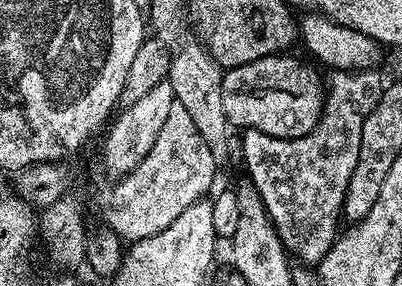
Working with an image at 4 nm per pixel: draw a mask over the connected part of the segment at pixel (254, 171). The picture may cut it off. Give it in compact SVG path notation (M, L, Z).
M357 69L355 71L332 71L329 77L325 80L325 95L323 97L323 112L320 114L320 120L316 124L316 128L311 133L305 134L304 137L295 137L292 140L286 140L281 137L269 137L265 133L255 131L244 131L243 135L243 160L247 163L247 172L250 183L255 185L255 188L261 194L263 204L267 208L267 212L271 216L272 223L275 224L275 230L279 235L284 248L292 257L295 256L296 261L302 262L307 266L317 266L325 258L325 254L329 254L329 250L337 239L340 233L339 220L343 216L343 203L345 202L345 194L349 186L349 178L353 178L353 166L357 166L357 154L361 154L361 126L365 126L365 118L369 118L369 114L373 114L373 110L377 106L377 102L381 102L381 94L385 87L385 80L377 74L378 71L367 69Z

